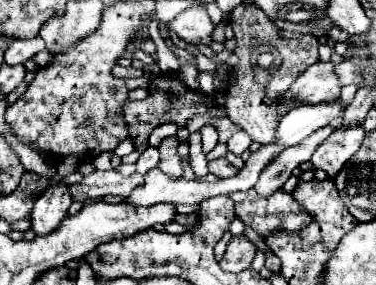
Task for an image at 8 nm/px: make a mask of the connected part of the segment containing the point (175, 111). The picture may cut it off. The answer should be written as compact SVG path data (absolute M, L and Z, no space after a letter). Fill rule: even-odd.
M155 77L149 85L149 97L143 101L127 101L125 103L125 121L129 125L129 135L135 139L135 145L139 151L143 151L147 145L147 137L151 135L151 129L172 122L178 127L186 127L187 122L193 115L209 115L209 117L225 117L225 109L217 107L213 99L205 97L201 91L189 91L177 77ZM177 91L187 91L187 93L177 93Z

